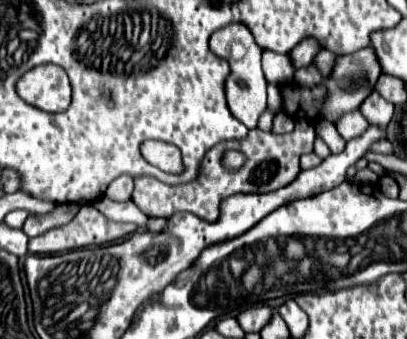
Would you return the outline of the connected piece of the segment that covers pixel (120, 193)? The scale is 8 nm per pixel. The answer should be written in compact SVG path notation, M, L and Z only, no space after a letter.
M131 175L117 177L105 191L105 195L113 201L129 201L131 193L133 193L133 177Z

